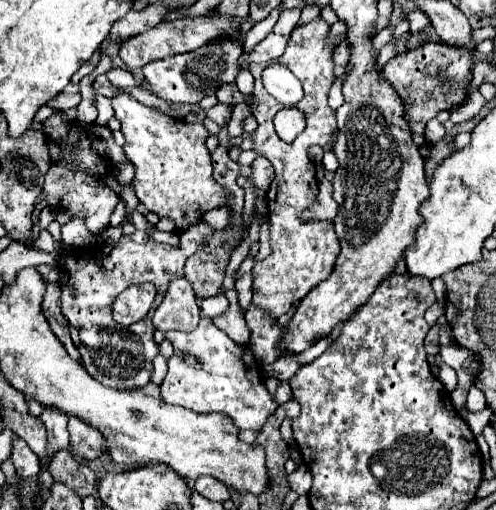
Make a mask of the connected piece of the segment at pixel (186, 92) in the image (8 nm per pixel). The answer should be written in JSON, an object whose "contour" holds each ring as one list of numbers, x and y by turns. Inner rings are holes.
{"contour":[[223,36,193,52,177,54,171,56,169,60,149,62,141,74,151,84,151,90,167,102,181,102,181,104,199,102,205,96,215,94,221,84,233,84,237,80,239,72,243,70,241,56,243,56,243,40]]}

